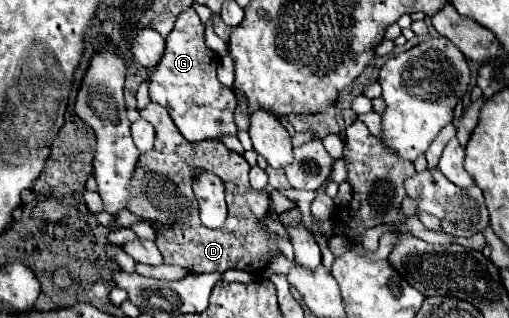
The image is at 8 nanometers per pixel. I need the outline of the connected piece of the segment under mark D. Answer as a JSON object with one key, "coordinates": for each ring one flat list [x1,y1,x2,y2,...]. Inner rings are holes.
{"coordinates":[[147,104,145,110,141,110,141,118,145,118,153,128,155,128,155,146,149,154,141,154,139,162,135,166,133,172,133,180,131,180,131,188,129,188,129,204,127,208,131,210,131,214,153,222,155,234,157,234,157,248,163,256,165,264,177,264,181,268,185,268,187,272,225,272,229,268,239,268,245,270,249,274,261,272,265,270,265,266,269,264,273,250,269,248,269,242,275,242,275,234,273,232,265,232,259,224,259,220,267,214,269,210,269,194,267,190,253,190,249,184,249,164,243,156,239,156,237,152,231,152,225,144,217,142,217,140,207,140,203,144,187,144,187,140,183,140,183,136,177,132,173,120,167,116,165,108,159,108,159,104],[195,170,211,170,213,174,217,174,223,184,225,184,225,200,227,200,227,220,221,228,207,228,201,224,199,216,197,216,197,204,195,198,191,198,191,182,193,182,193,174]]}

